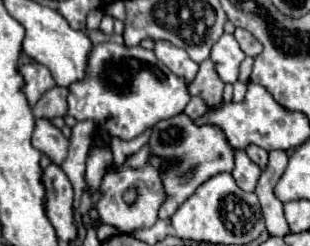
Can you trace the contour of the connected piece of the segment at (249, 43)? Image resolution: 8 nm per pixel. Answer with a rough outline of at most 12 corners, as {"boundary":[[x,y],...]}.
{"boundary":[[236,29],[234,37],[246,55],[262,53],[262,43],[250,31]]}

